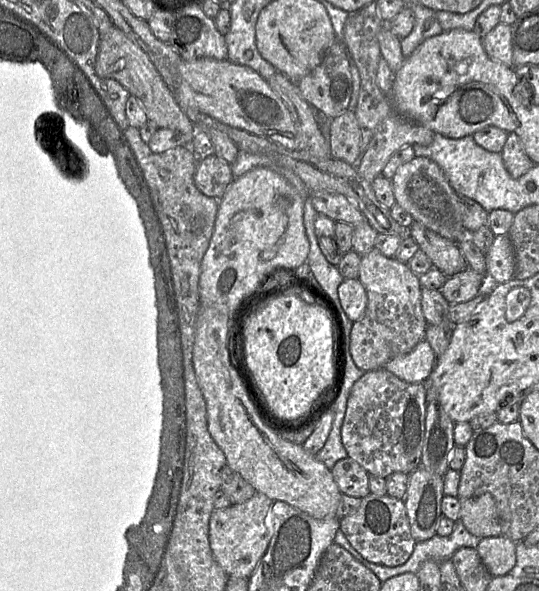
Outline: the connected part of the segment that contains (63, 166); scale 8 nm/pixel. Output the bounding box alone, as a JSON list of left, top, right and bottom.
[34,112,86,178]

